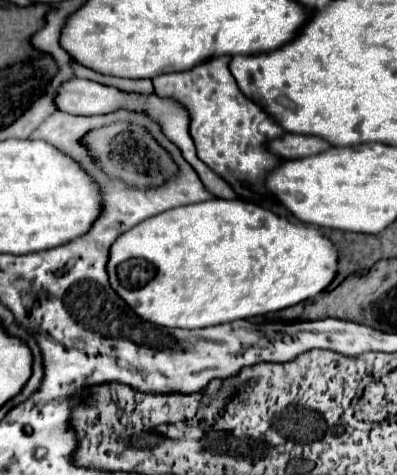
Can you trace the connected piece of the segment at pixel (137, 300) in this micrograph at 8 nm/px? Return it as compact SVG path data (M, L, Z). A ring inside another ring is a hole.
M208 199L154 215L122 233L108 261L110 285L134 313L150 323L180 329L212 327L292 307L322 293L336 273L338 251L324 233L240 199Z

